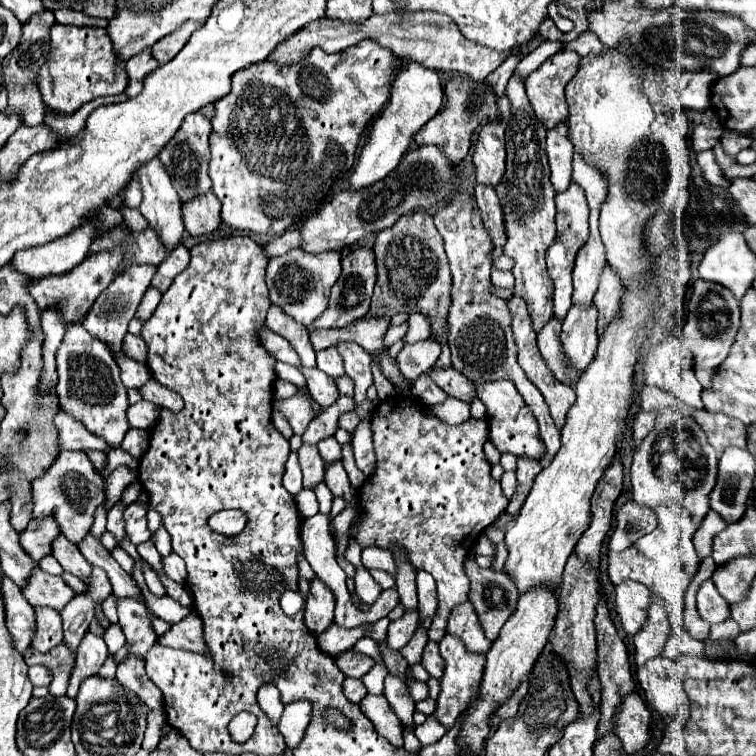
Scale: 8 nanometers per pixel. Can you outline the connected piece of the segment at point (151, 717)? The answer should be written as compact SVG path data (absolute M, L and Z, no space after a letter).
M158 709L158 711L148 711L148 717L146 717L146 737L144 737L144 743L142 743L142 749L146 751L154 751L158 741L160 741L160 731L162 727L166 725L166 719L164 719L164 713Z

